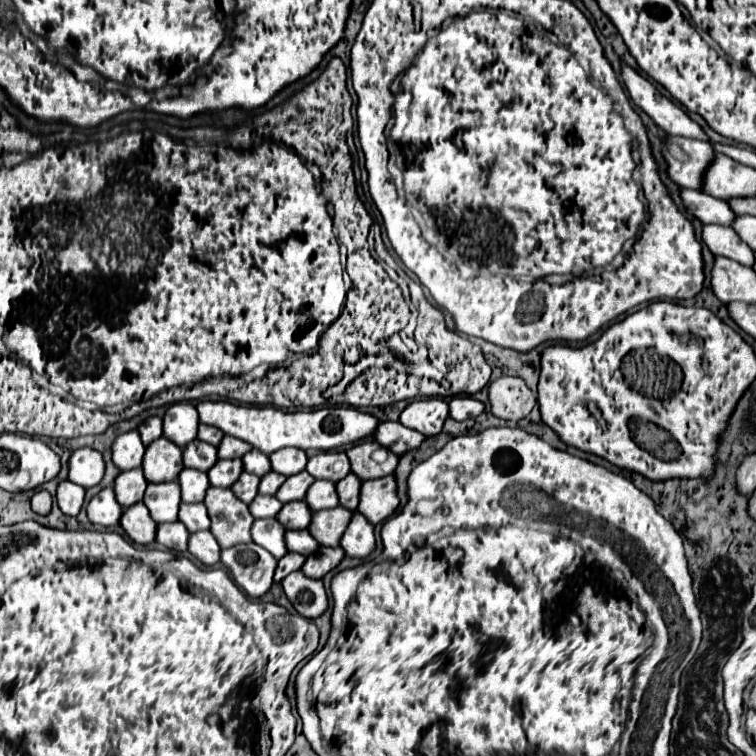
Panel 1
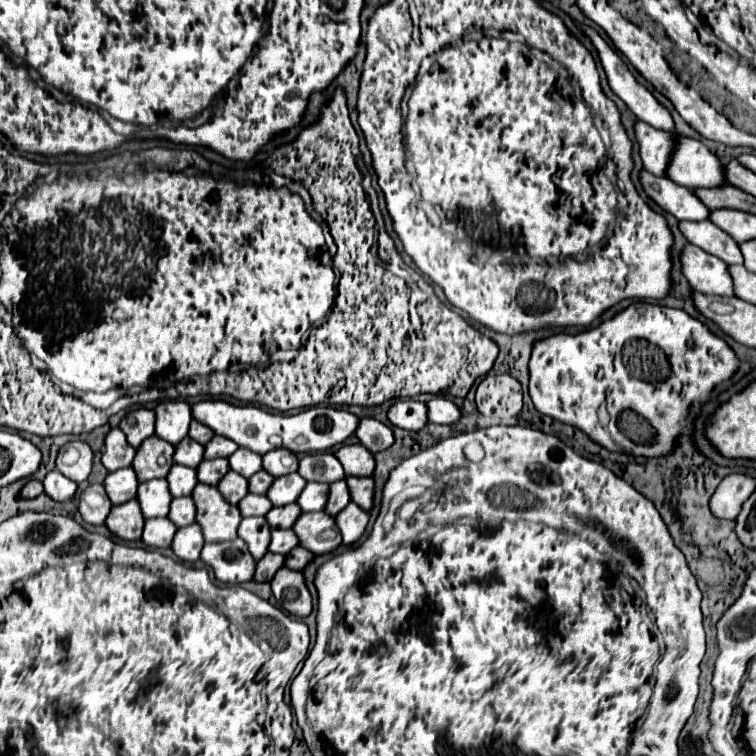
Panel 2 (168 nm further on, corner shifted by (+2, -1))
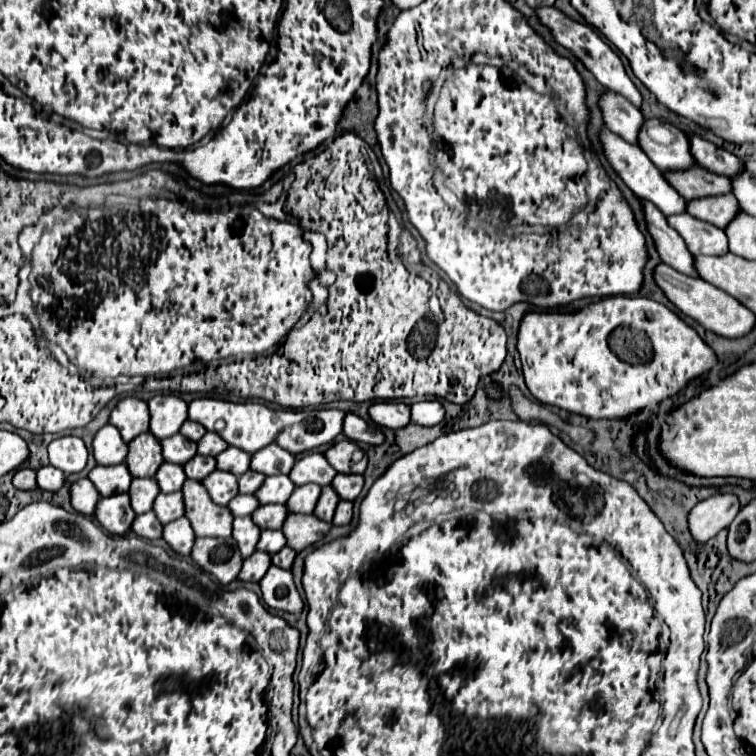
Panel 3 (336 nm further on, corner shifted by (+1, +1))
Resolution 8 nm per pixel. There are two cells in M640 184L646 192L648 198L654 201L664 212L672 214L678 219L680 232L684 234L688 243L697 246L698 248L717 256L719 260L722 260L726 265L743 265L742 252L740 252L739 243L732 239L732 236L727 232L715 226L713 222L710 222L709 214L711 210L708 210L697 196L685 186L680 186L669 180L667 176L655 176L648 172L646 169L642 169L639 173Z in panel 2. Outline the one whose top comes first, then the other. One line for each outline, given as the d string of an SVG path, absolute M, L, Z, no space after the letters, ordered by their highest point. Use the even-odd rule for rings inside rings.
M642 169L639 174L640 184L647 197L664 212L672 214L678 221L709 220L711 210L708 210L690 189L675 184L667 176L655 176L646 169Z
M710 219L704 221L681 220L678 228L688 243L712 254L712 256L717 256L726 265L743 265L739 243L734 241L727 232L710 222Z

